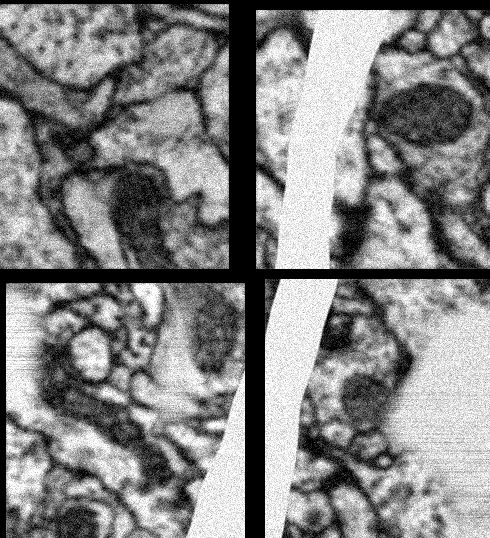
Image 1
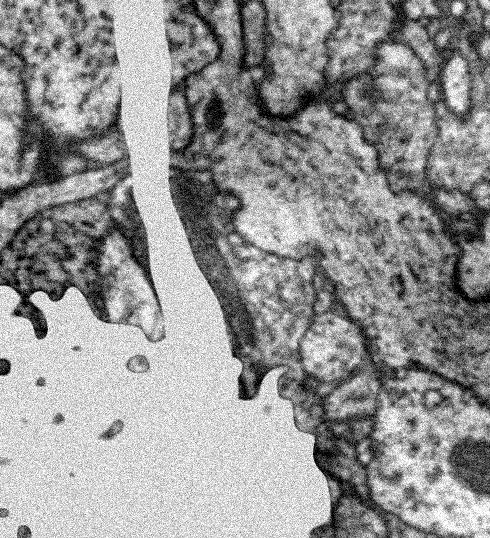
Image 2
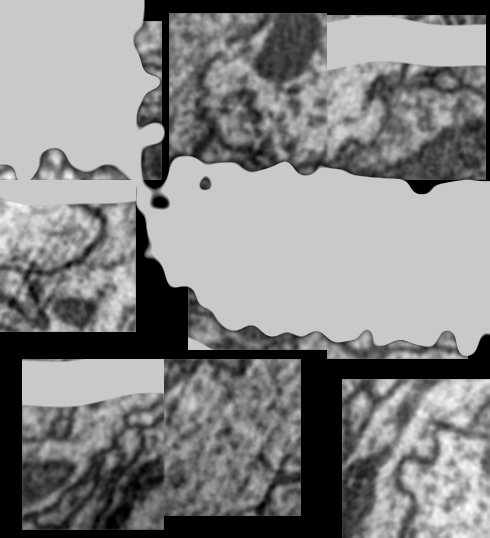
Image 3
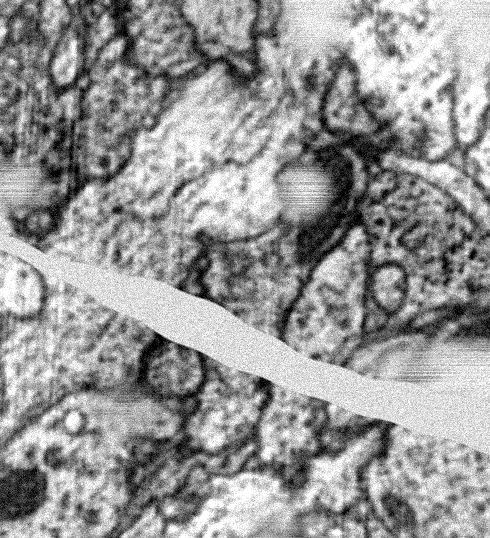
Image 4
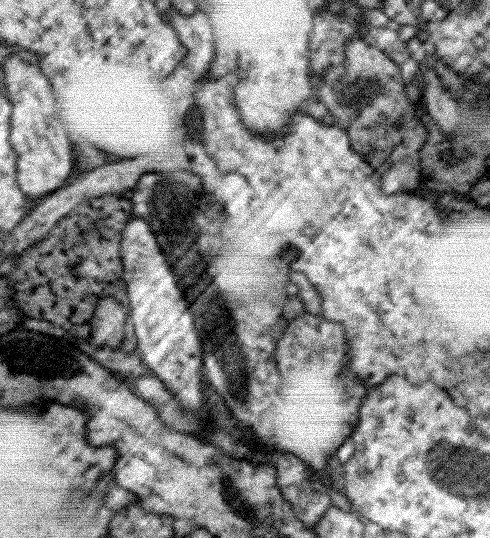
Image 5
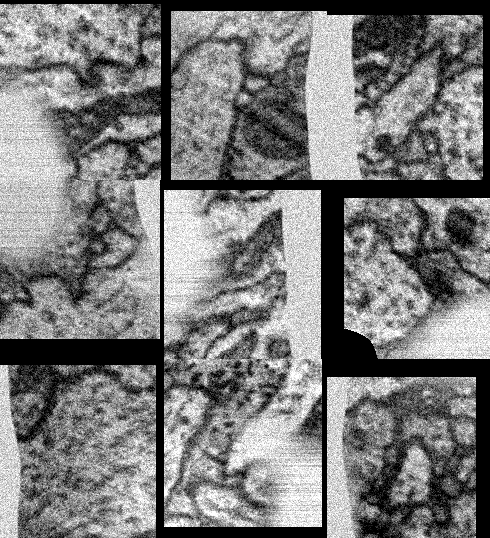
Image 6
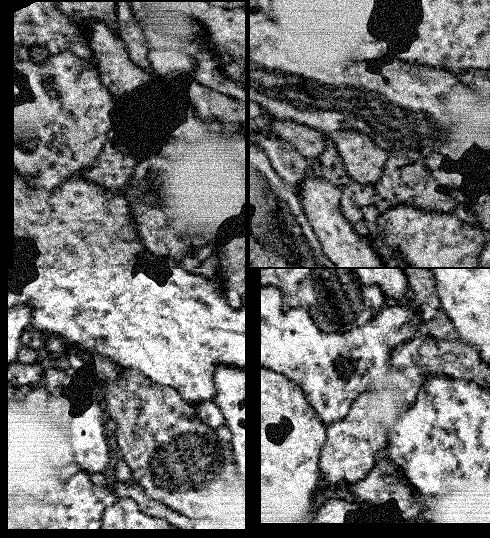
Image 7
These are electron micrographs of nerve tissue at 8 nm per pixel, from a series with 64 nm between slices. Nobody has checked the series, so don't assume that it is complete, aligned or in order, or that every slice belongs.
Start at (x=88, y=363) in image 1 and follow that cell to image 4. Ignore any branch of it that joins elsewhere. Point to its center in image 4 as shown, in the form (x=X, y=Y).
(x=387, y=283)

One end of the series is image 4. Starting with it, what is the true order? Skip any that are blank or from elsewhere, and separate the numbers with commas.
4, 2, 5, 3, 6, 7, 1

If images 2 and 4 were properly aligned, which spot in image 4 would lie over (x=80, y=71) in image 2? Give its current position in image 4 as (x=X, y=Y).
(x=400, y=44)

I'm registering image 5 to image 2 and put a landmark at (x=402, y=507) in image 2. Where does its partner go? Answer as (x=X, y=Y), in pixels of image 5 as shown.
(x=382, y=511)

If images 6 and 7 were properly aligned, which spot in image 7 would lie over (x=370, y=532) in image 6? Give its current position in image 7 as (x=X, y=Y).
(x=127, y=502)

